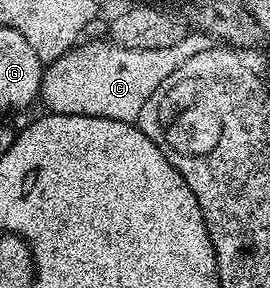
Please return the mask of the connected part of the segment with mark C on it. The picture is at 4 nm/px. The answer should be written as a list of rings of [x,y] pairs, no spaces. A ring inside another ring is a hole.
[[[198,32],[186,33],[179,44],[171,44],[171,48],[123,48],[112,40],[105,42],[89,42],[78,44],[44,67],[41,75],[40,101],[45,101],[45,110],[54,114],[70,114],[71,116],[99,116],[107,120],[136,123],[139,112],[143,112],[143,104],[151,97],[151,92],[175,72],[177,66],[187,64],[191,56],[199,56],[199,52],[214,49],[214,39]]]

